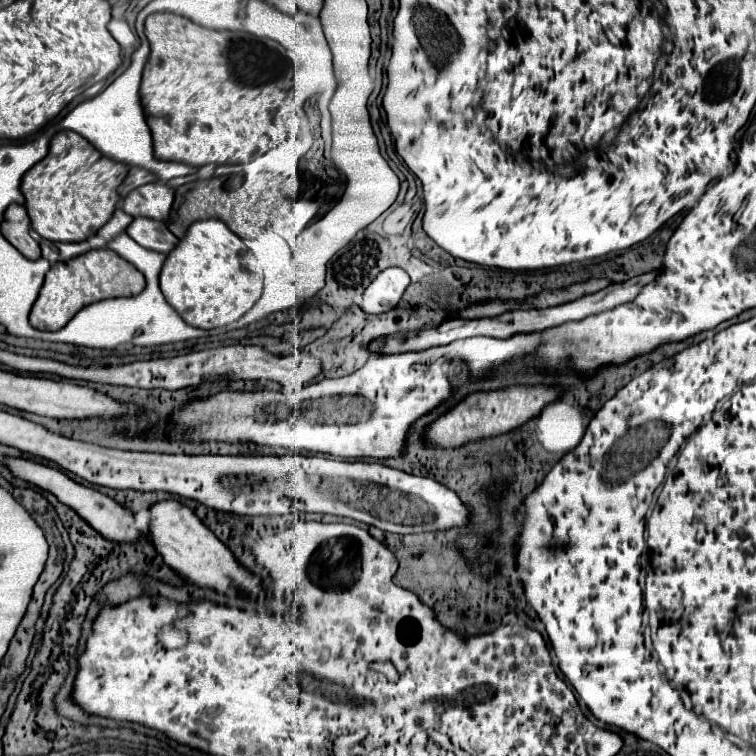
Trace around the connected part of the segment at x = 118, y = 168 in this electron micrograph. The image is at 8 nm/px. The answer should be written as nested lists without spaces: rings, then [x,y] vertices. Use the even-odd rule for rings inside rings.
[[[65,130],[57,132],[53,140],[49,142],[49,152],[43,160],[39,160],[33,168],[29,168],[21,178],[21,192],[25,196],[25,208],[31,218],[31,228],[47,240],[59,240],[59,242],[83,242],[89,236],[93,236],[113,214],[115,204],[119,200],[117,188],[127,176],[129,166],[105,158],[101,152],[97,152],[81,134]]]

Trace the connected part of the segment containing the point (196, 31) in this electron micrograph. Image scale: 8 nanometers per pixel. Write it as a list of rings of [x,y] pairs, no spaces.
[[[151,14],[145,20],[145,36],[151,44],[151,56],[145,64],[143,70],[143,80],[141,80],[141,104],[145,110],[145,120],[153,136],[153,150],[159,160],[175,160],[191,166],[205,166],[205,164],[243,164],[249,162],[251,158],[279,146],[287,138],[287,110],[285,110],[285,96],[287,90],[293,88],[293,62],[289,60],[285,48],[277,44],[275,40],[261,40],[255,38],[247,32],[217,32],[203,28],[199,24],[193,24],[191,20],[177,16],[177,14]]]

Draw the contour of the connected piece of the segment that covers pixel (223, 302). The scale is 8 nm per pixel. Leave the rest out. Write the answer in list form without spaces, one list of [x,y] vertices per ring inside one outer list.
[[[199,220],[189,226],[185,232],[183,240],[167,254],[167,260],[161,268],[161,292],[165,300],[179,312],[179,316],[195,326],[195,328],[217,328],[217,326],[227,326],[235,320],[239,320],[261,296],[263,290],[263,276],[255,274],[247,266],[247,246],[243,240],[229,230],[229,226],[221,220]]]

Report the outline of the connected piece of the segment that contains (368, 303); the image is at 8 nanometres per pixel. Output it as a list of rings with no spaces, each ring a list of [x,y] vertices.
[[[401,268],[383,270],[363,292],[363,302],[361,302],[363,312],[381,314],[395,308],[409,282],[411,282],[409,276]]]

